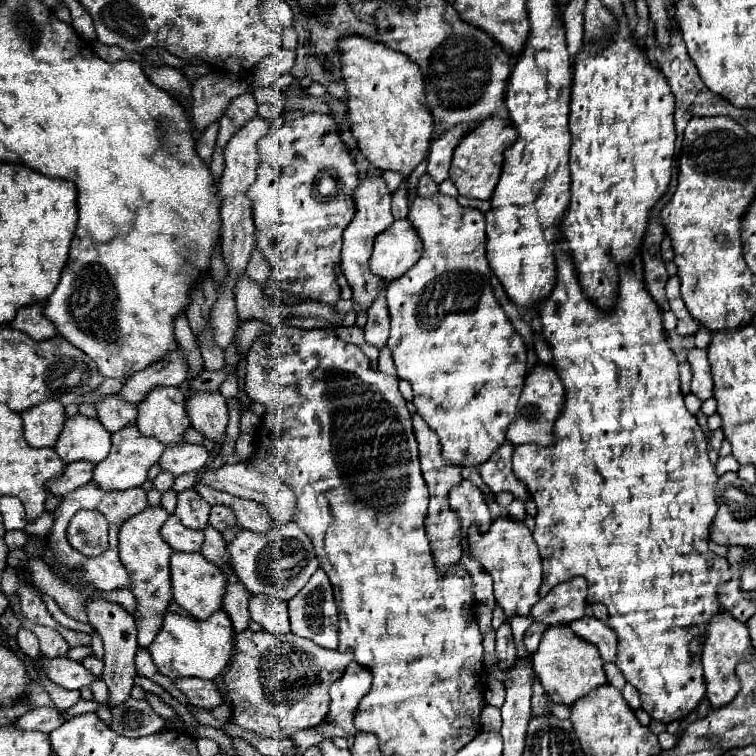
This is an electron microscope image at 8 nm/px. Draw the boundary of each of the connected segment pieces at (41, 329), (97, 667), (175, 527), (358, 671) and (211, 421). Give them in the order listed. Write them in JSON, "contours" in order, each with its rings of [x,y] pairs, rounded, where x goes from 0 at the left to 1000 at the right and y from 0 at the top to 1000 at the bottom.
{"contours":[[[[41,402],[36,407],[28,407],[12,431],[38,442],[44,450],[65,450],[78,444],[75,434],[60,421],[54,402]]],[[[124,866],[116,868],[108,873],[108,878],[115,884],[123,893],[134,894],[136,892],[136,873],[126,869]]],[[[224,683],[213,698],[213,706],[218,717],[237,730],[263,730],[269,720],[269,704],[253,701],[239,693],[234,683]]],[[[464,876],[456,892],[438,907],[438,939],[430,956],[450,962],[459,971],[472,971],[467,960],[467,944],[475,926],[491,907],[491,889],[478,884],[472,876]]],[[[255,519],[247,529],[247,545],[255,566],[279,585],[295,590],[300,569],[300,532],[290,519]]]]}

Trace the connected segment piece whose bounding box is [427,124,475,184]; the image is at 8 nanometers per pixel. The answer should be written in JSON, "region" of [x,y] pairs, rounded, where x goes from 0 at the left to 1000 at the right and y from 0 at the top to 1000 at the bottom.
{"region":[[[628,164],[599,167],[599,172],[589,172],[589,177],[583,177],[583,183],[578,183],[578,188],[570,190],[565,228],[573,233],[573,238],[578,243],[591,238],[597,209],[599,209],[599,198],[604,196],[604,188],[610,188],[610,183],[615,177],[620,177],[620,172],[626,172],[626,167]]]}

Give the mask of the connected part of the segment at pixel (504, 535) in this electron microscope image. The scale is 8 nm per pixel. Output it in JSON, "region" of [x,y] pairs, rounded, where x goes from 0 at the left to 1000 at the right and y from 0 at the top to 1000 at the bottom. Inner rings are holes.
{"region":[[[660,685],[649,693],[644,706],[634,706],[626,696],[620,698],[620,733],[649,759],[655,770],[657,799],[668,810],[673,823],[679,815],[700,815],[705,799],[713,794],[713,775],[718,770],[718,741],[713,735],[710,720],[702,709],[702,701],[692,690],[679,690],[673,685]]]}

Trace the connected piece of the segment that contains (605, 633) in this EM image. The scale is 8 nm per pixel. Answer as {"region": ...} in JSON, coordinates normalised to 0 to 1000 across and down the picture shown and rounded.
{"region":[[[771,815],[771,817],[761,820],[761,823],[755,823],[753,831],[769,847],[790,854],[790,860],[795,862],[795,870],[800,876],[813,876],[813,868],[816,868],[816,839],[811,839],[811,833],[800,823],[784,817],[784,815]]]}

